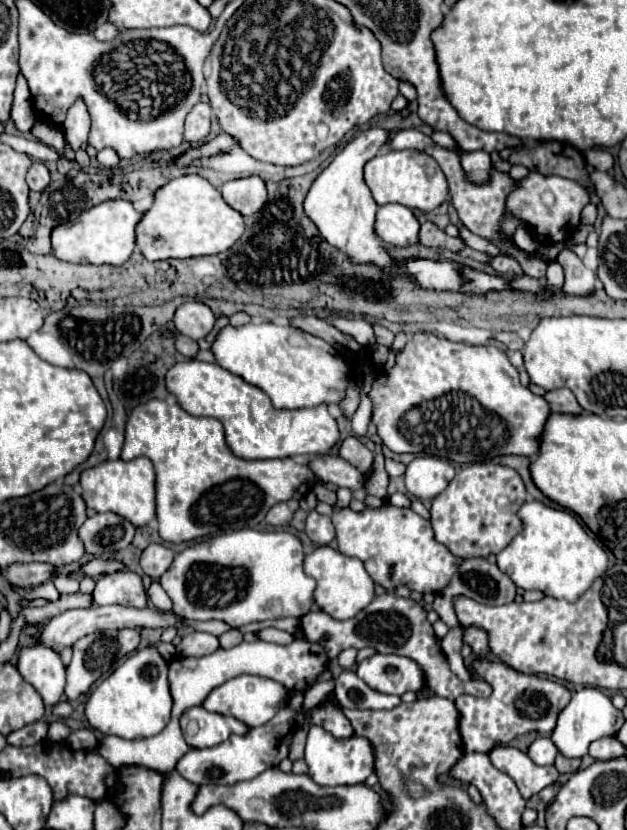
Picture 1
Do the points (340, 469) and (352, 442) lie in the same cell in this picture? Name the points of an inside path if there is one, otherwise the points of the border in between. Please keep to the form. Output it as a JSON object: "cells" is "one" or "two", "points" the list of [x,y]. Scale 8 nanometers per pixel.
{"cells":"two","points":[[339,456],[345,459],[345,461],[351,463],[351,465],[357,466],[357,469],[360,469],[363,473],[368,474]]}

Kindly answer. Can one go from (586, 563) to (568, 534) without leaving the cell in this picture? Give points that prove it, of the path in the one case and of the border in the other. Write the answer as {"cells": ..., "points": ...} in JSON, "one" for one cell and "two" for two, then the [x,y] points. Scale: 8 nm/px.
{"cells":"one","points":[[587,544]]}

